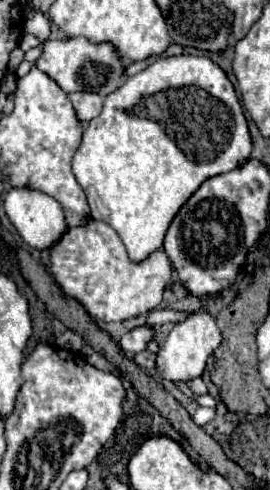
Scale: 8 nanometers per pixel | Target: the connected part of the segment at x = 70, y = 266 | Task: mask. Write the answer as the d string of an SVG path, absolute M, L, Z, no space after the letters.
M90 221L84 227L68 229L50 249L52 275L68 297L74 297L96 321L126 321L160 305L164 287L170 281L170 261L164 249L154 251L146 261L132 263L118 233L102 223Z

